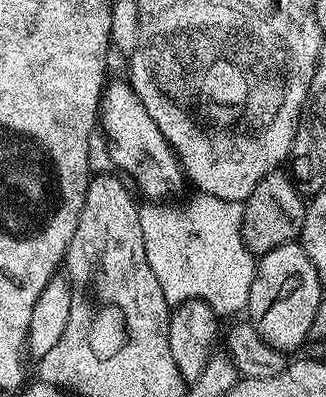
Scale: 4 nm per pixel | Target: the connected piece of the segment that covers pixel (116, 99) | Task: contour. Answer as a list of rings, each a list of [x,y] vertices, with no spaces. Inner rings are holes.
[[[109,82],[102,96],[102,131],[108,138],[108,155],[121,167],[119,170],[133,184],[140,186],[140,191],[148,201],[164,201],[180,186],[185,186],[186,176],[180,159],[172,151],[171,145],[162,137],[158,125],[154,125],[154,117],[146,113],[146,105],[134,93],[131,82]]]

